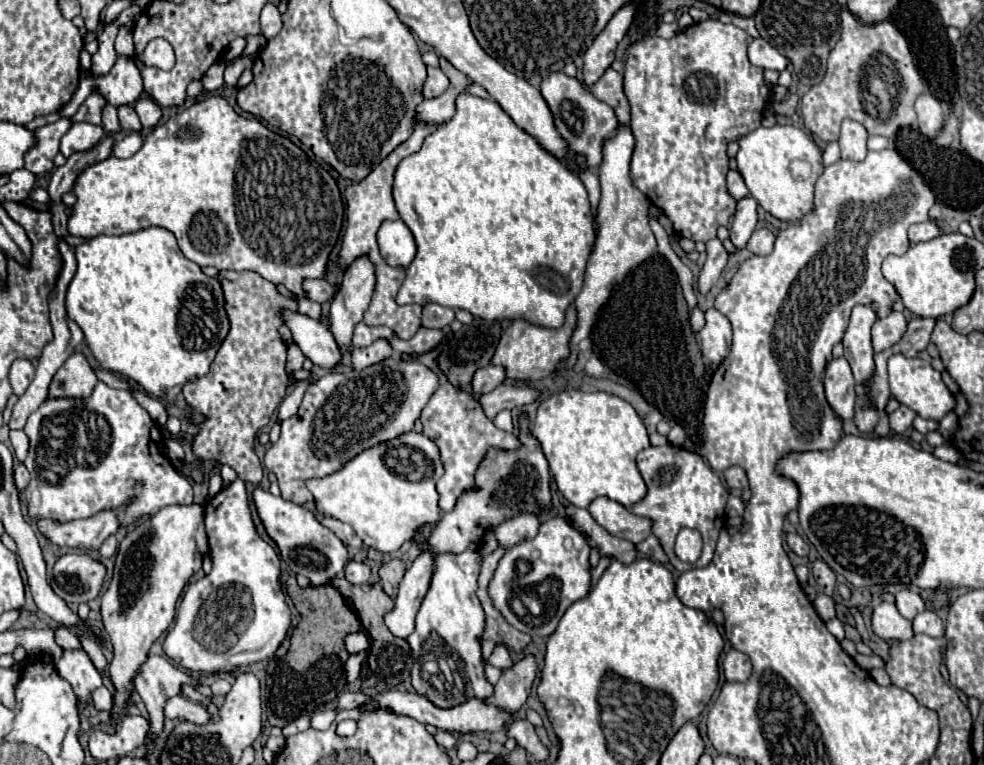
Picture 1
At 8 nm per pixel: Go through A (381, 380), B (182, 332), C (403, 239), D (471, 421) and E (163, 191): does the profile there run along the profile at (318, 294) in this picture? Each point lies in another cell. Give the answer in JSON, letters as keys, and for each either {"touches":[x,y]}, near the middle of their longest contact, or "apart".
{"A":"apart","B":"apart","C":"apart","D":"apart","E":{"touches":[305,279]}}

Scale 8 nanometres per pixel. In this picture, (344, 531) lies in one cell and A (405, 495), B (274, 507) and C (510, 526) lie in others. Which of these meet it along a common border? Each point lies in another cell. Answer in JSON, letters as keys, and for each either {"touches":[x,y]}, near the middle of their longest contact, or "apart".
{"A":{"touches":[348,525]},"B":{"touches":[333,533]},"C":"apart"}

